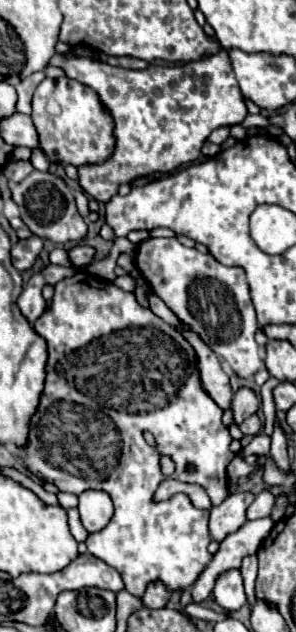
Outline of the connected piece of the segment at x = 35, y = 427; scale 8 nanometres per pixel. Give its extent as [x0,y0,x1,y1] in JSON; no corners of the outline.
[19,273,235,597]

